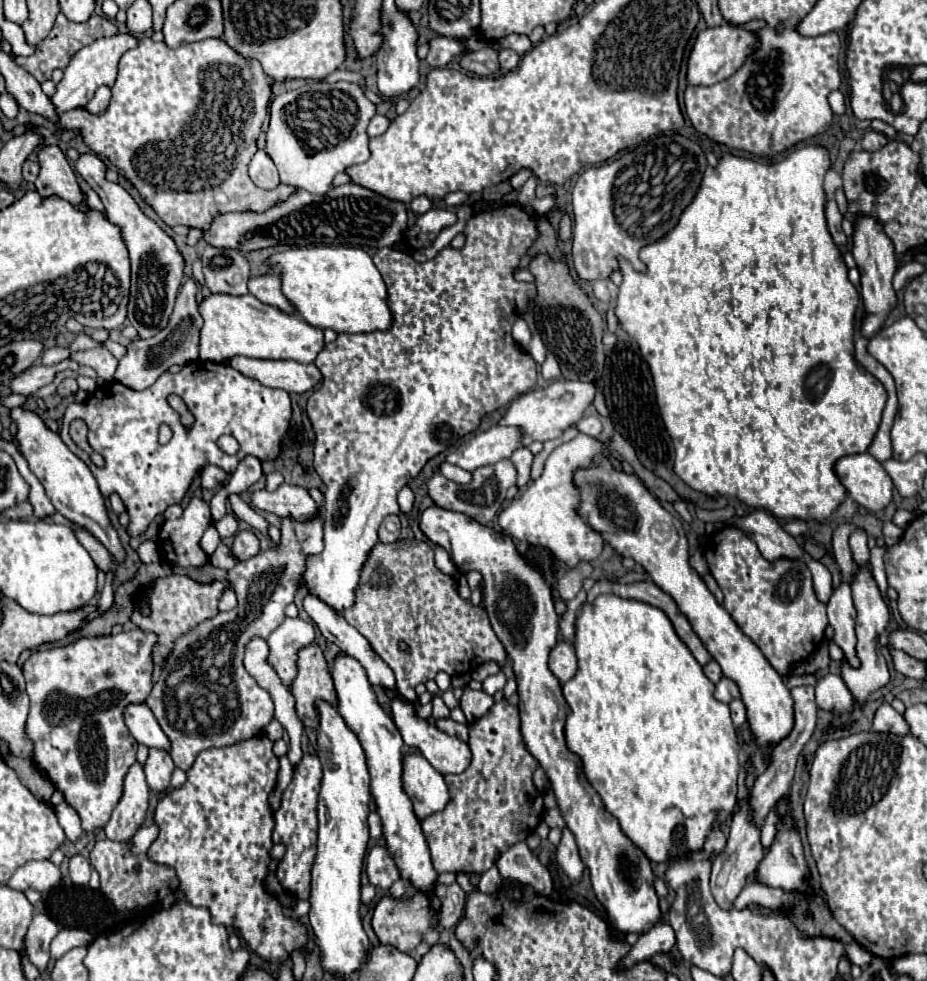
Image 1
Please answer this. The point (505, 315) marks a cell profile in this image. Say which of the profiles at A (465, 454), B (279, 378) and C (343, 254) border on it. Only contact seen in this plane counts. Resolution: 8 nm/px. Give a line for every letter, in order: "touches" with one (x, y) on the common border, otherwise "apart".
A: touches (467, 435)
B: touches (321, 374)
C: touches (386, 303)

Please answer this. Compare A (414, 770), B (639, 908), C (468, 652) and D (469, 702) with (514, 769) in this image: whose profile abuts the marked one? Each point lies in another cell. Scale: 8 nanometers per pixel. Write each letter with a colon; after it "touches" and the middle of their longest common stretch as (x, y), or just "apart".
A: touches (447, 801)
B: touches (523, 739)
C: apart
D: touches (483, 715)

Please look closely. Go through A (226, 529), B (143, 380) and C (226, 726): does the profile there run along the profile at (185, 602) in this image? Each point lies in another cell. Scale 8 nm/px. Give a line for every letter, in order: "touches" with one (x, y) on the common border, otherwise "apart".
A: apart
B: apart
C: touches (186, 632)

